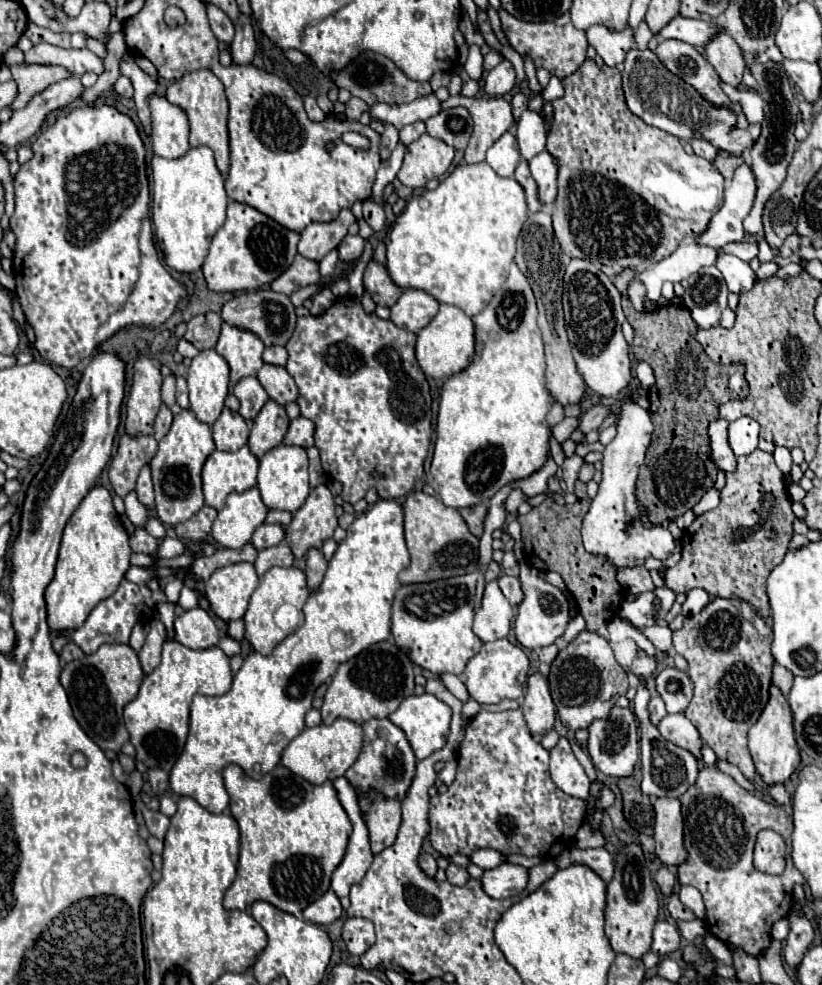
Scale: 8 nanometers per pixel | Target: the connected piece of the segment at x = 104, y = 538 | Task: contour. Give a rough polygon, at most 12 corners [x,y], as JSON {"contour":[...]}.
{"contour":[[98,485],[62,531],[44,591],[50,631],[82,627],[130,567]]}

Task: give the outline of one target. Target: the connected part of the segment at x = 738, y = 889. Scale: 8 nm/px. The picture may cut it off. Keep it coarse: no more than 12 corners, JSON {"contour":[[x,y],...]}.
{"contour":[[716,767],[680,795],[678,881],[706,931],[760,957],[792,911],[794,865],[754,869],[786,813]]}

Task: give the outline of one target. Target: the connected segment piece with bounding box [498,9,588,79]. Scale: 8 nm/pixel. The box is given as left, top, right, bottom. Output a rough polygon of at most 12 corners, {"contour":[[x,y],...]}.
{"contour":[[498,11],[510,45],[558,79],[586,61],[570,13],[528,23]]}

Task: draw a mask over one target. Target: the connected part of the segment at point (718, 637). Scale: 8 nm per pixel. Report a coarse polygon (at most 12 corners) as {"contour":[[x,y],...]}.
{"contour":[[716,597],[674,631],[702,743],[756,769],[768,703],[772,627]]}

